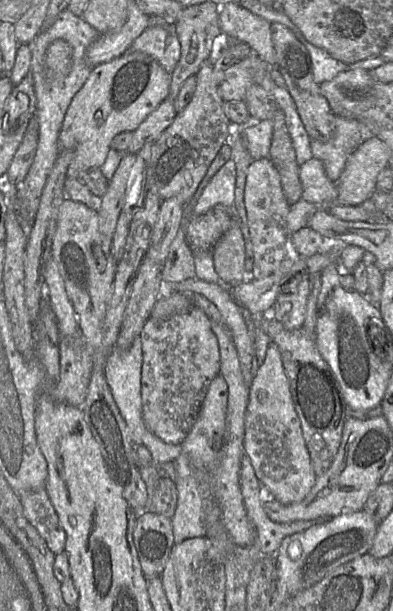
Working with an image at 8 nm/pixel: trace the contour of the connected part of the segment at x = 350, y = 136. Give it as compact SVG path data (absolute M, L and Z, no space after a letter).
M336 116L336 127L327 142L310 139L313 157L322 161L327 177L337 182L350 155L373 136L363 122L354 118Z

